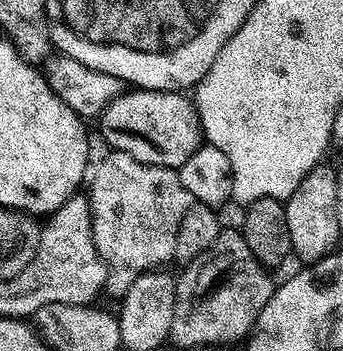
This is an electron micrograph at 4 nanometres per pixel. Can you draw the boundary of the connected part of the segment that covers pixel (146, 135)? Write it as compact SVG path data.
M126 91L99 118L101 132L113 150L134 156L141 163L179 170L203 144L201 121L194 101L180 91Z

